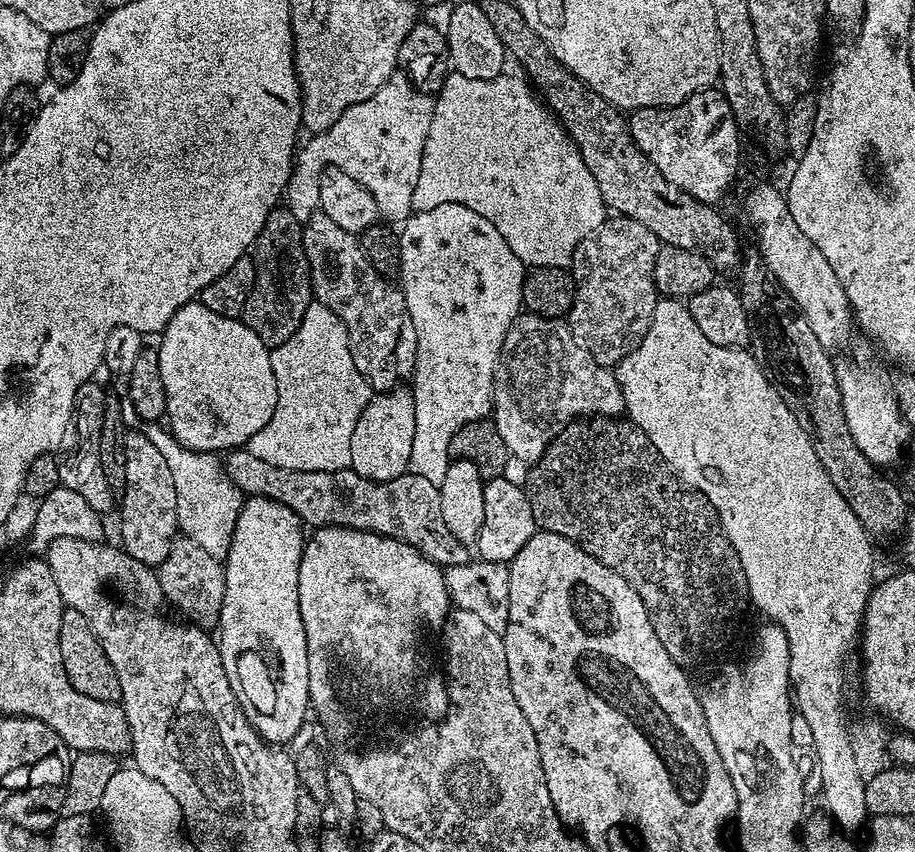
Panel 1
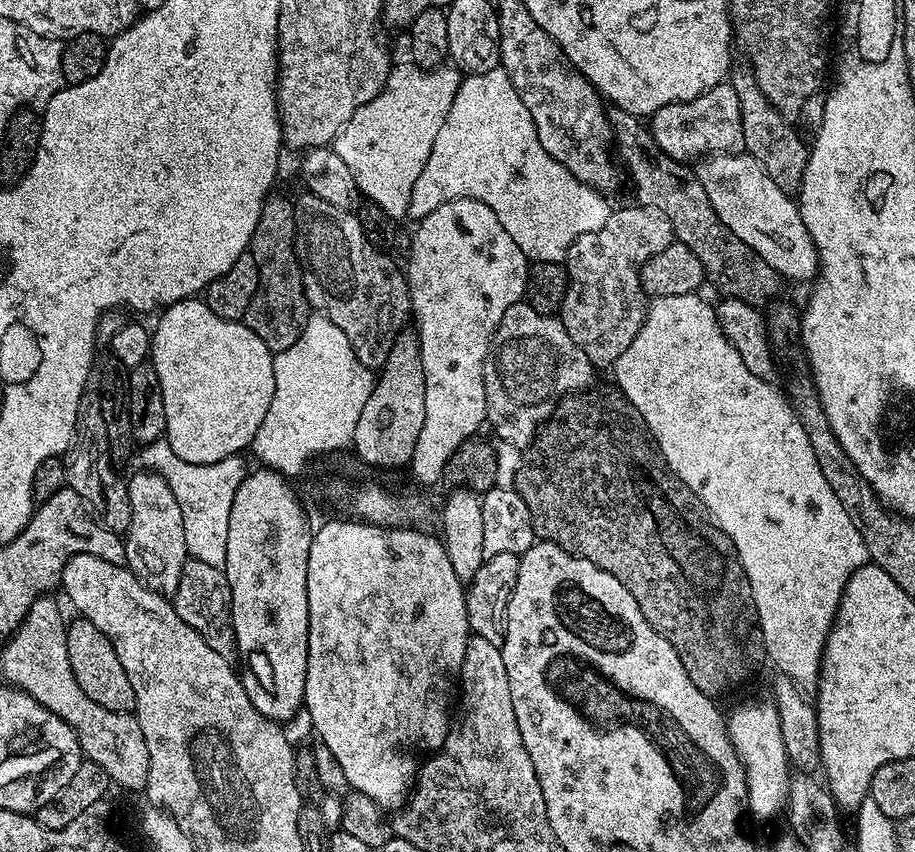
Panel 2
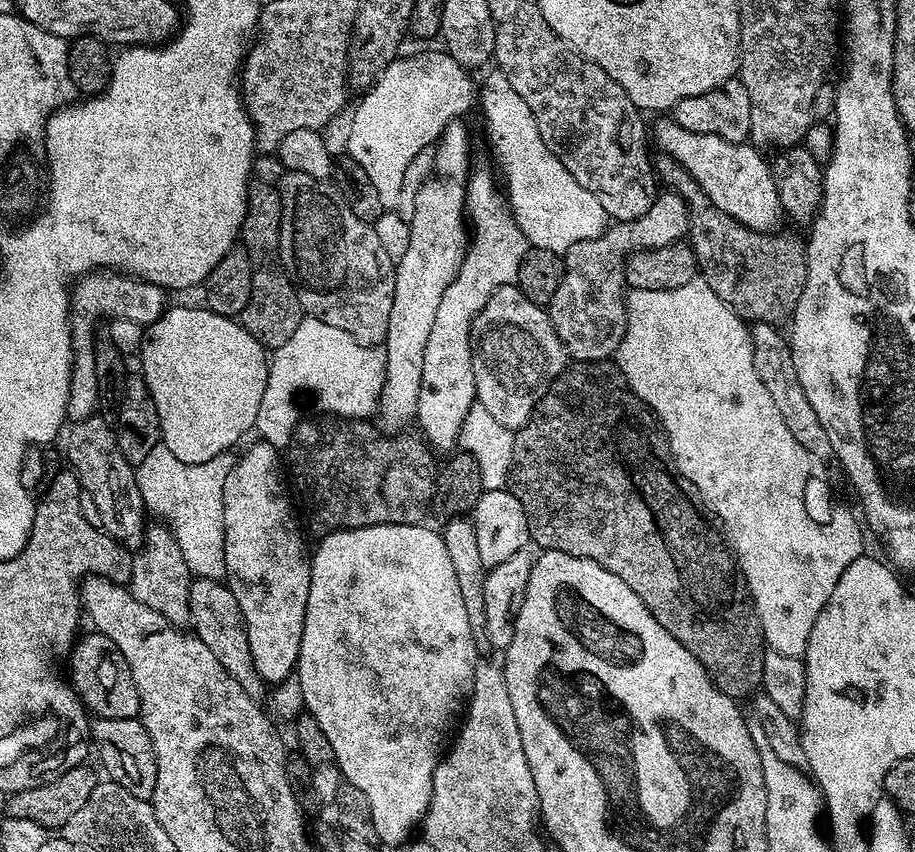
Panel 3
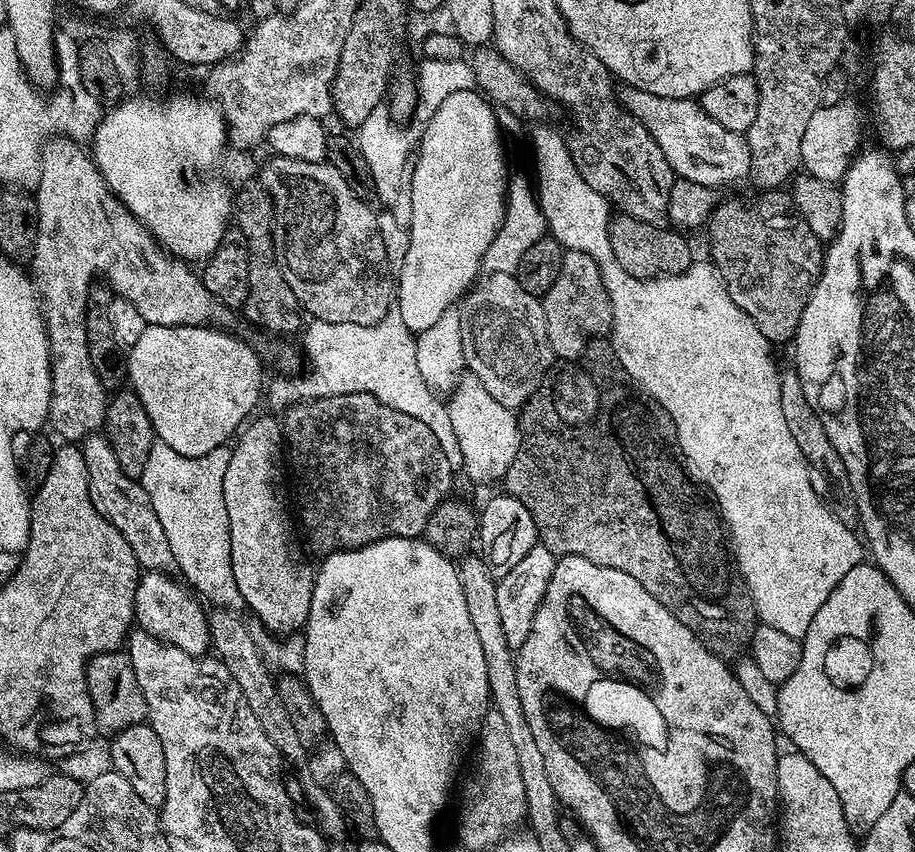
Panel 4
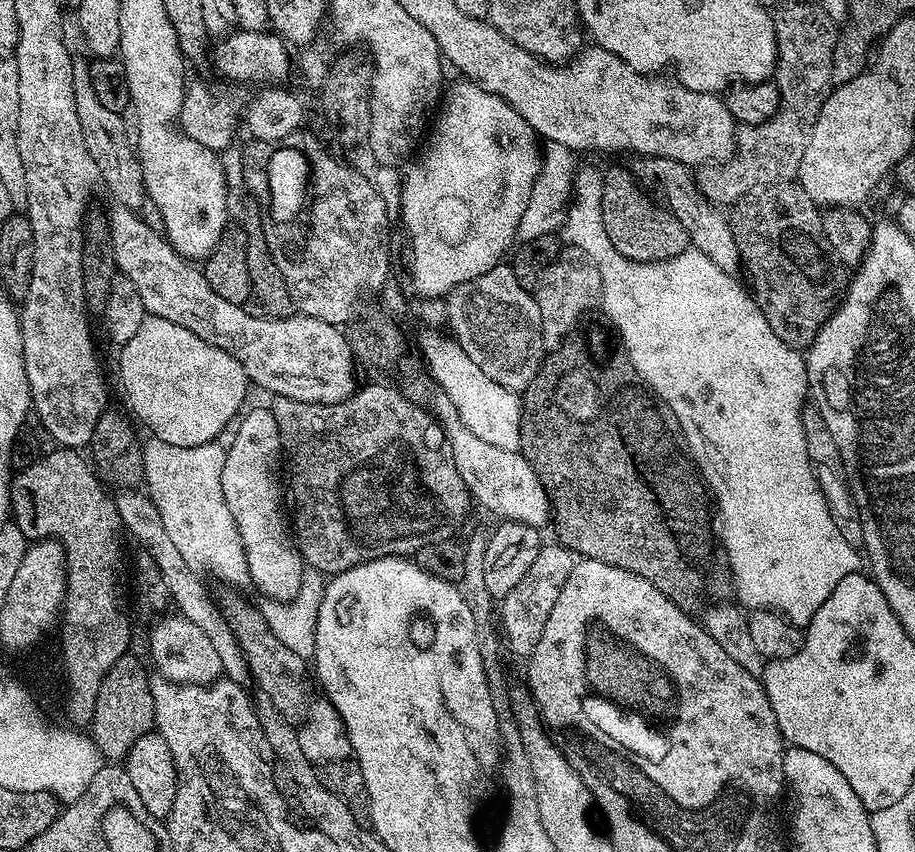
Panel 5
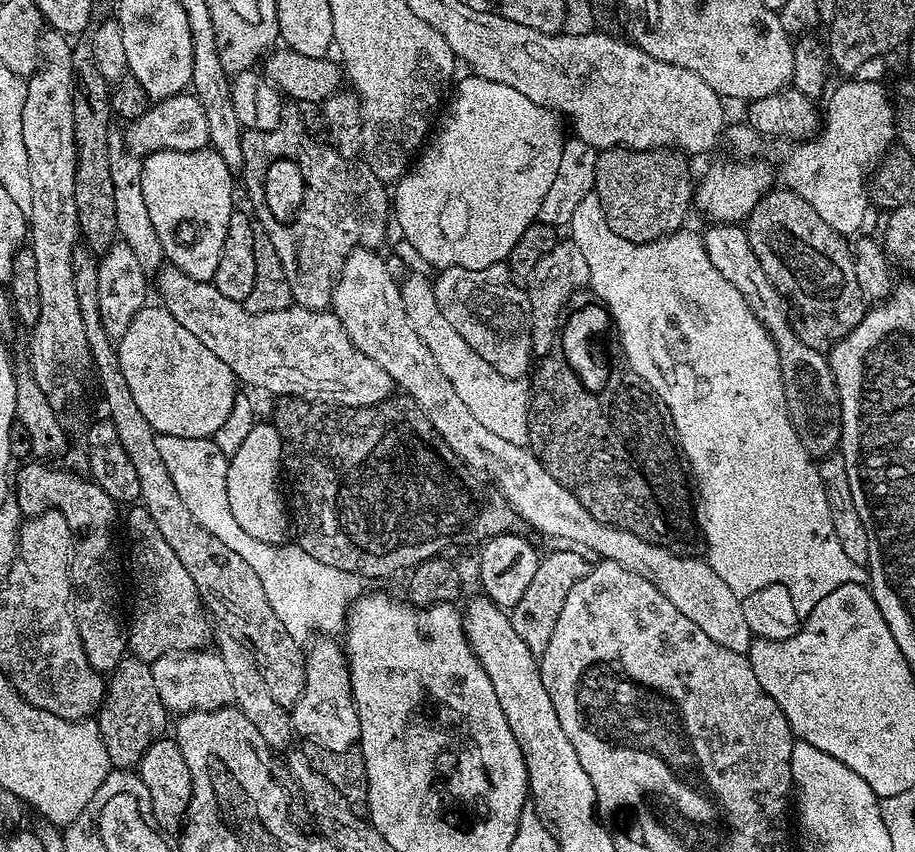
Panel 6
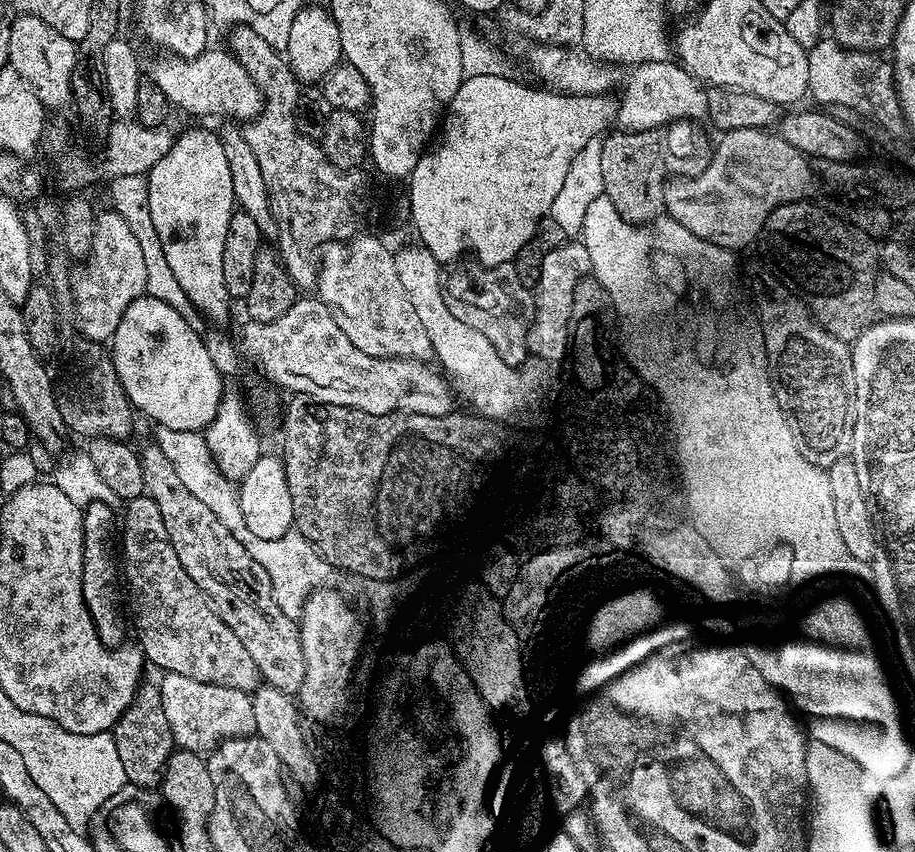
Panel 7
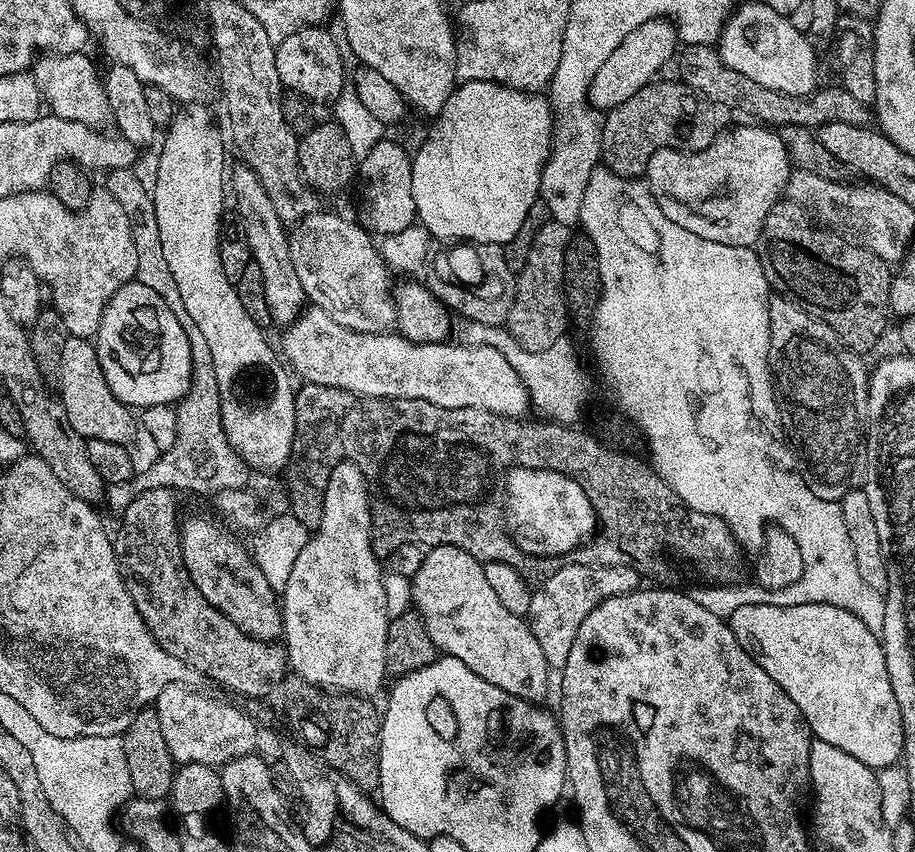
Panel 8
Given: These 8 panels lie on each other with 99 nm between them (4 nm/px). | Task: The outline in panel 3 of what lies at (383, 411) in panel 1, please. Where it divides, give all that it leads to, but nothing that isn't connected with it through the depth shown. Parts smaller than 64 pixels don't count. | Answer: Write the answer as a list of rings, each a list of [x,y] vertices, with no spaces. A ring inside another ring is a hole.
[[[462,123],[448,124],[435,145],[436,177],[415,189],[410,246],[402,260],[395,263],[394,306],[390,306],[390,326],[382,345],[386,374],[378,409],[379,427],[388,434],[399,433],[416,420],[422,362],[426,358],[430,329],[438,315],[438,302],[442,302],[446,286],[454,282],[468,252],[470,228],[466,223],[466,185],[470,179],[468,155],[472,152],[472,144],[468,141],[468,128]]]

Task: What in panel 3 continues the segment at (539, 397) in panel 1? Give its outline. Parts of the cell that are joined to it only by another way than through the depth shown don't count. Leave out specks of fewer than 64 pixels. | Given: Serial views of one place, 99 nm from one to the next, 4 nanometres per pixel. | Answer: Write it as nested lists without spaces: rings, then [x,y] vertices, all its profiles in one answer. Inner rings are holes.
[[[516,284],[497,290],[472,323],[472,365],[476,379],[476,398],[493,418],[511,428],[520,424],[548,381],[560,371],[563,353],[553,335],[547,311],[530,302]],[[532,330],[530,340],[522,340]]]

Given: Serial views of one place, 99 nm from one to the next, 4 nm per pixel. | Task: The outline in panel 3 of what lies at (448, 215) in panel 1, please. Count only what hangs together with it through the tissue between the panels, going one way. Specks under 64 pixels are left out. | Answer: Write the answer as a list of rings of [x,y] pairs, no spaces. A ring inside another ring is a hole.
[[[480,168],[471,173],[470,179],[466,185],[466,216],[470,221],[470,239],[468,242],[468,252],[464,256],[462,266],[458,270],[458,274],[454,278],[454,282],[450,282],[450,286],[446,286],[446,294],[442,294],[442,302],[438,302],[438,315],[434,318],[434,326],[430,329],[430,339],[426,342],[426,358],[422,362],[422,386],[418,394],[418,406],[416,407],[416,420],[420,424],[419,431],[422,433],[423,439],[427,441],[433,449],[457,447],[462,424],[466,420],[467,414],[470,413],[472,405],[477,403],[476,398],[476,379],[474,378],[474,366],[472,365],[472,323],[476,315],[480,313],[482,308],[486,306],[486,302],[490,302],[490,298],[502,286],[507,284],[516,284],[520,267],[523,264],[524,256],[500,256],[500,204],[506,199],[505,193],[502,191],[501,185],[492,177],[492,172],[488,168]]]

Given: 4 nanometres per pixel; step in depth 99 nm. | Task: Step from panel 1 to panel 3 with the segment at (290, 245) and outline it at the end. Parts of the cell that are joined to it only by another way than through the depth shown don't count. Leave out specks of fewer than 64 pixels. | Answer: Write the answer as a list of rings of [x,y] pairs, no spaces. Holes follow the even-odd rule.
[[[259,178],[253,179],[248,185],[246,218],[244,225],[240,227],[243,247],[247,248],[252,259],[252,289],[250,302],[246,302],[238,320],[245,330],[254,334],[254,338],[258,338],[265,350],[274,350],[290,342],[294,330],[298,330],[306,315],[303,306],[300,305],[300,299],[296,297],[296,287],[292,284],[289,273],[281,270],[274,259],[273,241],[271,244],[267,240],[268,228],[279,229],[281,222],[282,198],[279,187],[275,183],[267,184]]]

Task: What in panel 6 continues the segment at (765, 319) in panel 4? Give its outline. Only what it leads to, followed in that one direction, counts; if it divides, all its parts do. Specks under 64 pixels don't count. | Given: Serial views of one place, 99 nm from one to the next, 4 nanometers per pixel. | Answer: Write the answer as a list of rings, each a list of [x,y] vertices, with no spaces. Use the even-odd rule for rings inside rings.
[[[783,186],[773,187],[754,206],[746,231],[762,270],[787,300],[792,328],[806,346],[827,353],[862,322],[866,297],[855,273],[853,245],[822,222],[806,198]]]

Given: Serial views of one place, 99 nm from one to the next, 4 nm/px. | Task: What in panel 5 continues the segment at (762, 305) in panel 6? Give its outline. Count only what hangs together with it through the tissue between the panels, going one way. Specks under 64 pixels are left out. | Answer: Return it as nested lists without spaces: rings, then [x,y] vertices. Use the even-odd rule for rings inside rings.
[[[642,156],[633,159],[633,161],[633,164],[630,164],[632,175],[645,189],[657,188],[660,191],[660,196],[664,199],[660,199],[663,207],[672,212],[674,218],[685,228],[691,247],[697,248],[702,254],[706,254],[706,258],[710,258],[710,262],[714,262],[714,266],[718,266],[718,270],[733,274],[739,273],[742,265],[738,254],[738,246],[734,243],[734,236],[728,225],[728,216],[725,213],[720,213],[723,211],[717,205],[712,204],[709,200],[705,200],[703,194],[700,193],[700,189],[696,187],[693,169],[687,164],[674,162],[670,158],[662,158],[661,156]]]

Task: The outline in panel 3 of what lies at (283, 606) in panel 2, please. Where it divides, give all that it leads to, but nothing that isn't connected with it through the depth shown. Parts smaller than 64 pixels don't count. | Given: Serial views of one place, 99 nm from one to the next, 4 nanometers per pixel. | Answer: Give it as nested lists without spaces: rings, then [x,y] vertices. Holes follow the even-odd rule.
[[[255,442],[244,453],[239,453],[236,465],[230,470],[230,475],[226,477],[224,487],[224,557],[226,558],[226,570],[224,575],[228,589],[238,598],[238,606],[242,610],[244,619],[244,629],[250,642],[250,656],[254,658],[254,668],[264,679],[265,685],[279,686],[289,679],[296,671],[296,659],[302,646],[302,626],[306,618],[306,598],[310,598],[310,570],[312,561],[310,559],[310,548],[304,545],[304,536],[300,533],[300,524],[296,521],[296,512],[292,509],[292,500],[288,497],[288,488],[284,485],[284,476],[280,473],[282,468],[282,456],[277,448],[263,442]]]

